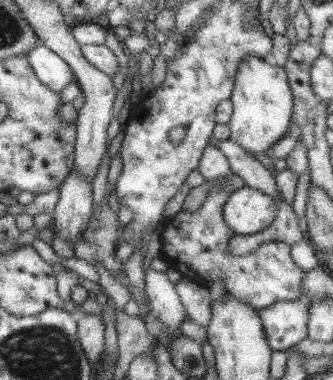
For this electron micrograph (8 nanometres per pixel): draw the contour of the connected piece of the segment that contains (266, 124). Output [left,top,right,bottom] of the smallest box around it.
[226,55,293,153]

